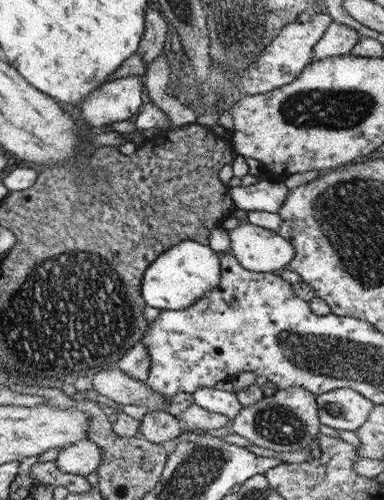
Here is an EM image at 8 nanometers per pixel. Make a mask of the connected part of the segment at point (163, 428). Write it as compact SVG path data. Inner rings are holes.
M164 410L148 412L139 425L139 435L154 445L160 445L183 433L182 423L176 415Z

